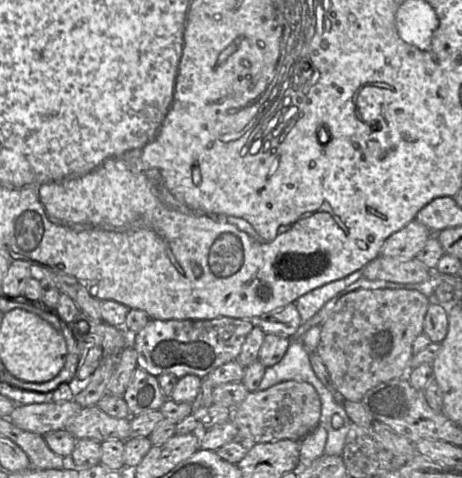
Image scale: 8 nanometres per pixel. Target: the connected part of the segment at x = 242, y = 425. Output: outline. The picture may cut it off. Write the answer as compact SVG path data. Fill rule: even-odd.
M287 380L268 389L249 392L233 409L238 439L246 444L268 443L282 439L301 441L319 426L321 400L316 389L309 383Z

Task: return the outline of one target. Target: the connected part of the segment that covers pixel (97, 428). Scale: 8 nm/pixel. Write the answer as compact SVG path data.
M95 405L81 408L65 429L76 439L125 441L130 438L130 418L111 417Z

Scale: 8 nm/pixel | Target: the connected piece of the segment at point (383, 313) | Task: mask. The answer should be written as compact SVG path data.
M360 289L341 297L321 324L316 353L325 364L335 389L346 400L360 402L375 386L406 378L413 356L412 344L423 333L428 298L406 289Z

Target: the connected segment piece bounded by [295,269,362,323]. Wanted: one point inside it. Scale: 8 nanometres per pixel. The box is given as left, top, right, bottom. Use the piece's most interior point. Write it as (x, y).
(309, 304)

